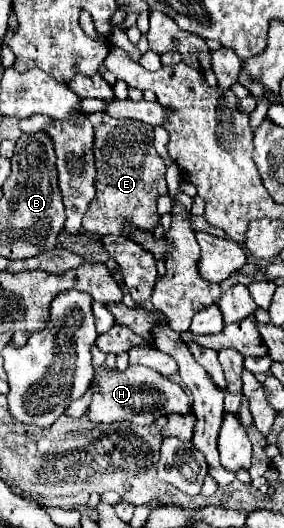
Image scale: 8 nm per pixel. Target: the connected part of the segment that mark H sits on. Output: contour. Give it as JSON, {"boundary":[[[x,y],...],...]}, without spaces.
{"boundary":[[[106,365],[94,373],[92,379],[92,403],[86,409],[86,415],[94,423],[116,423],[130,421],[134,425],[152,425],[158,417],[166,415],[166,411],[176,413],[192,413],[188,405],[188,397],[184,389],[156,373],[154,369],[142,365],[128,365],[126,371],[106,371]]]}

